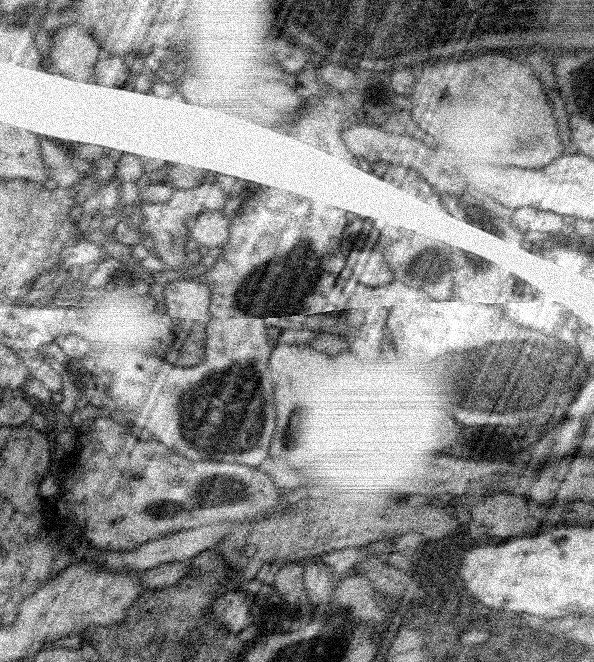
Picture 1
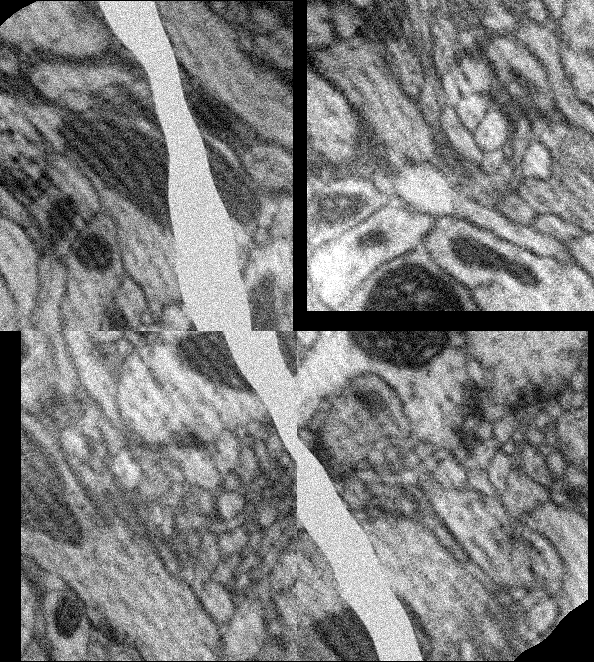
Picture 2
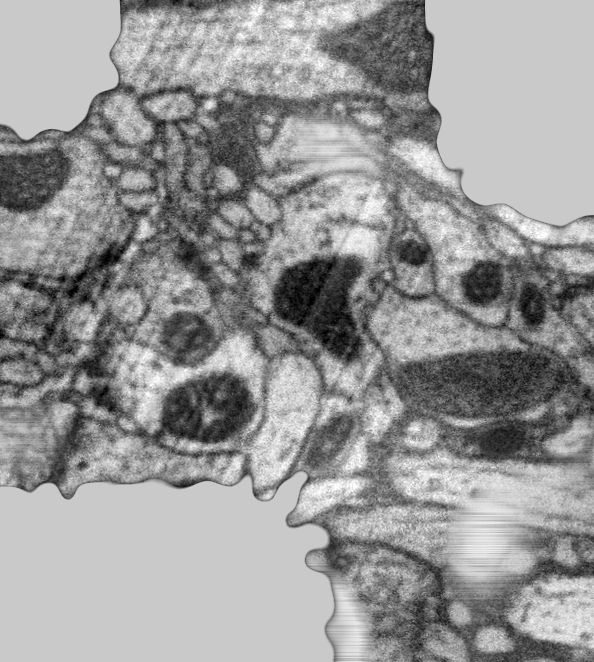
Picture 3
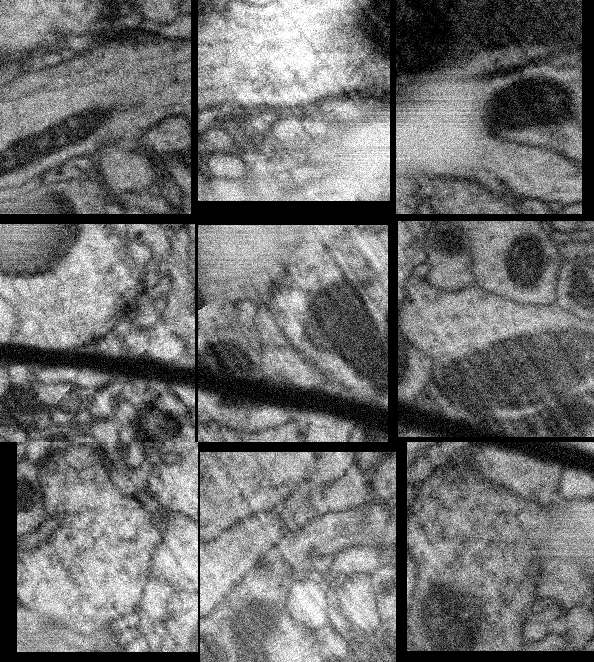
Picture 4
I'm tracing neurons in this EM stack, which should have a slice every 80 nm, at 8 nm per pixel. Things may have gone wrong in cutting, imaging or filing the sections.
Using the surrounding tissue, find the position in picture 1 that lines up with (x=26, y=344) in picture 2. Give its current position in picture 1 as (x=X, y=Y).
(x=439, y=114)

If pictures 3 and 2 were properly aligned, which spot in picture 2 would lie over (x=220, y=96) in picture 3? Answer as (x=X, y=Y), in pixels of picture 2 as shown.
(x=174, y=566)

